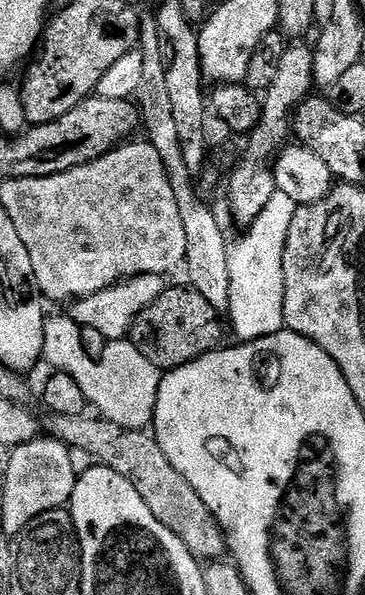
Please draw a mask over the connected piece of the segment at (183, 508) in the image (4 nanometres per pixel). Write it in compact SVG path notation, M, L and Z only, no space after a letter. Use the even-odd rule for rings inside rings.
M49 413L47 417L43 419L43 429L57 442L73 451L89 454L93 463L110 468L118 472L118 476L130 480L150 512L154 513L154 518L174 532L197 561L219 561L227 555L223 527L217 524L201 497L186 484L185 478L166 460L165 453L151 433L127 430L99 416L88 418L87 413L78 416Z

